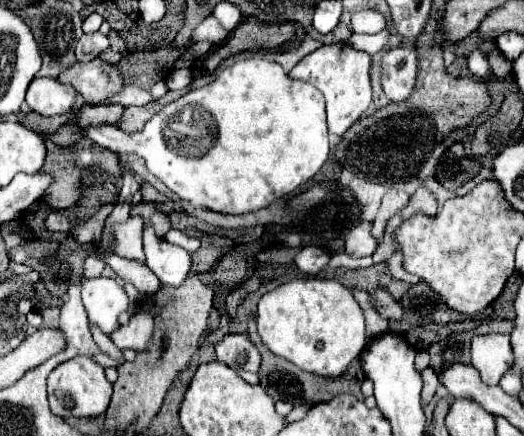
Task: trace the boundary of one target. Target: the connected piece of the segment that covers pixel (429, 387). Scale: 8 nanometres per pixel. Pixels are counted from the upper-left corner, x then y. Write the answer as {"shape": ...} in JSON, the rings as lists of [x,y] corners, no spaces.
{"shape":[[[424,369],[422,373],[422,381],[424,381],[424,389],[422,389],[422,405],[426,407],[428,403],[430,403],[430,399],[434,397],[434,393],[436,393],[436,389],[438,389],[438,385],[440,385],[440,381],[438,381],[438,375],[436,375],[436,371],[434,369]]]}

